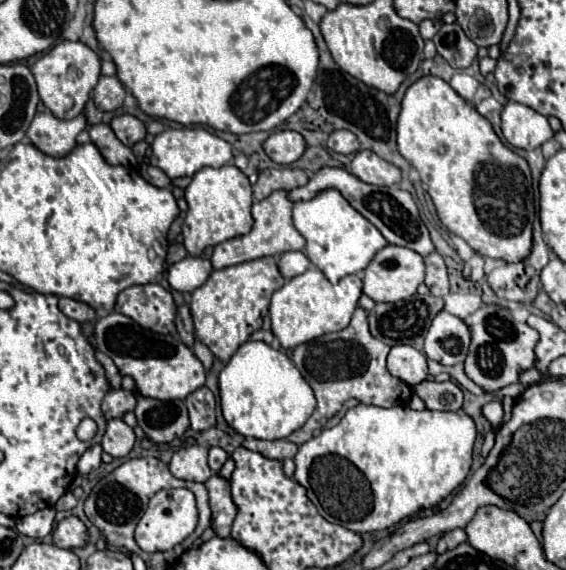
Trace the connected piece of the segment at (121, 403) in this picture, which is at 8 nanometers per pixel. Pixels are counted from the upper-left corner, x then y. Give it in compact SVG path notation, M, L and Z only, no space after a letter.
M111 390L103 404L101 404L101 410L103 410L103 416L107 420L111 418L121 418L127 410L133 410L133 404L135 404L135 396L127 390Z

